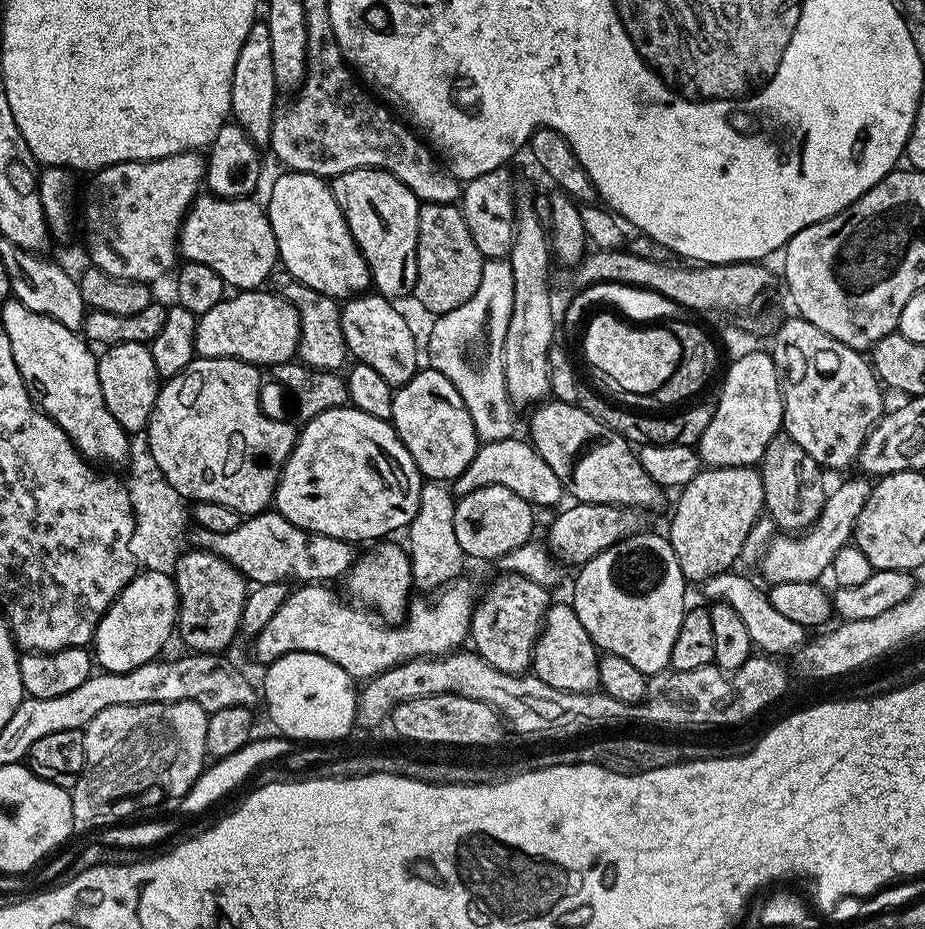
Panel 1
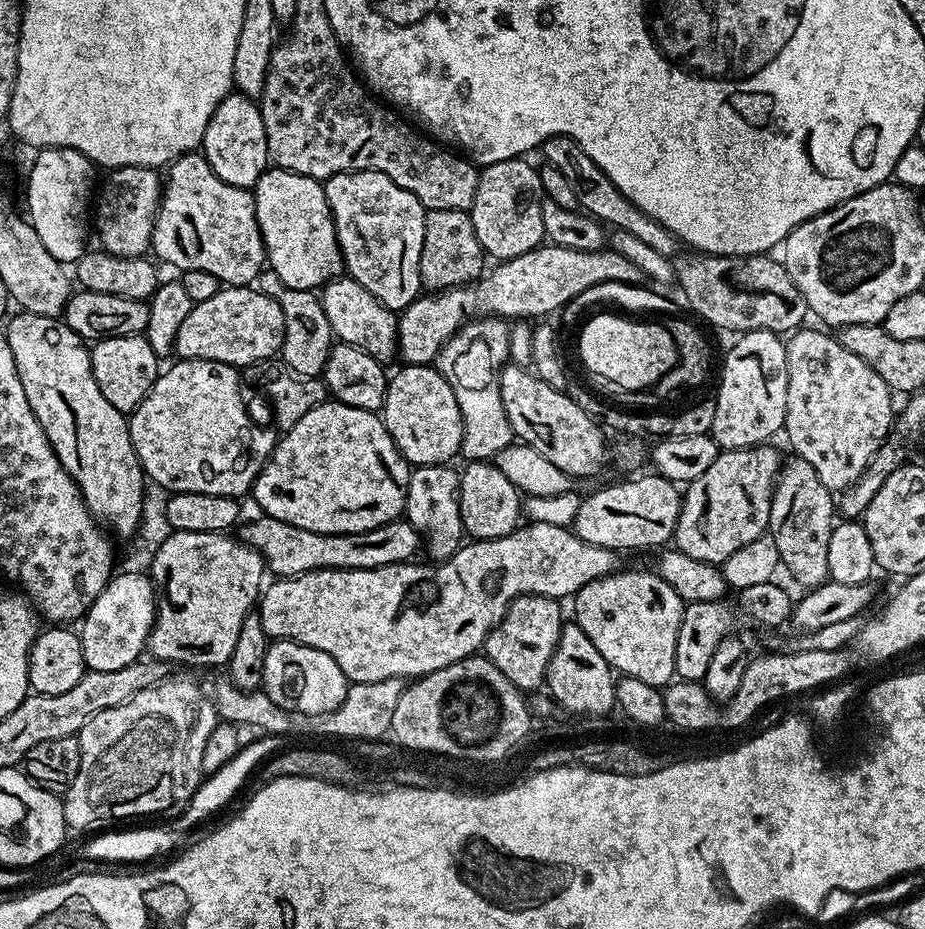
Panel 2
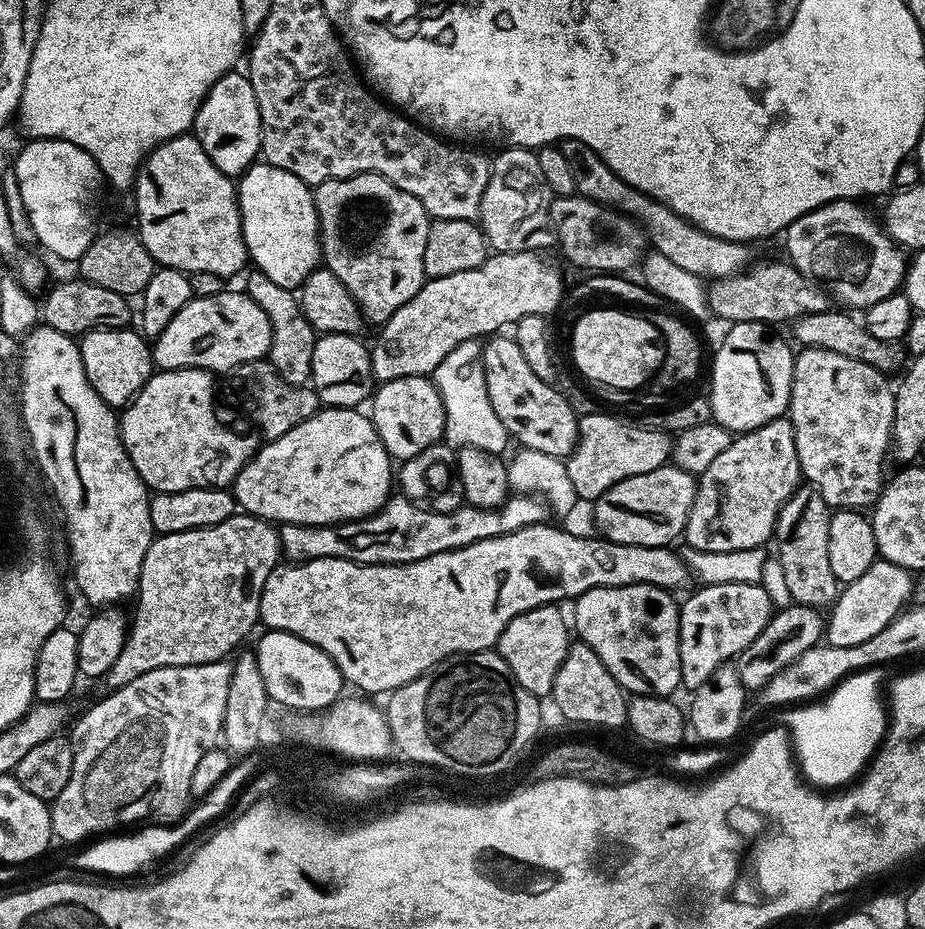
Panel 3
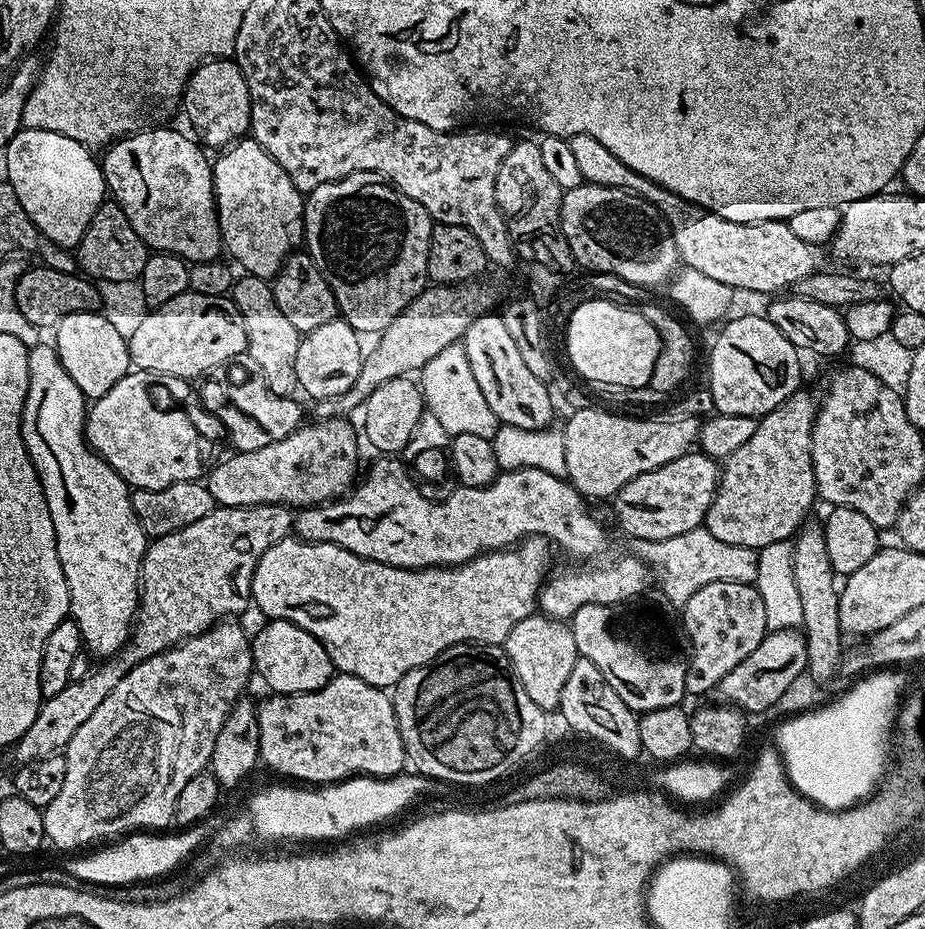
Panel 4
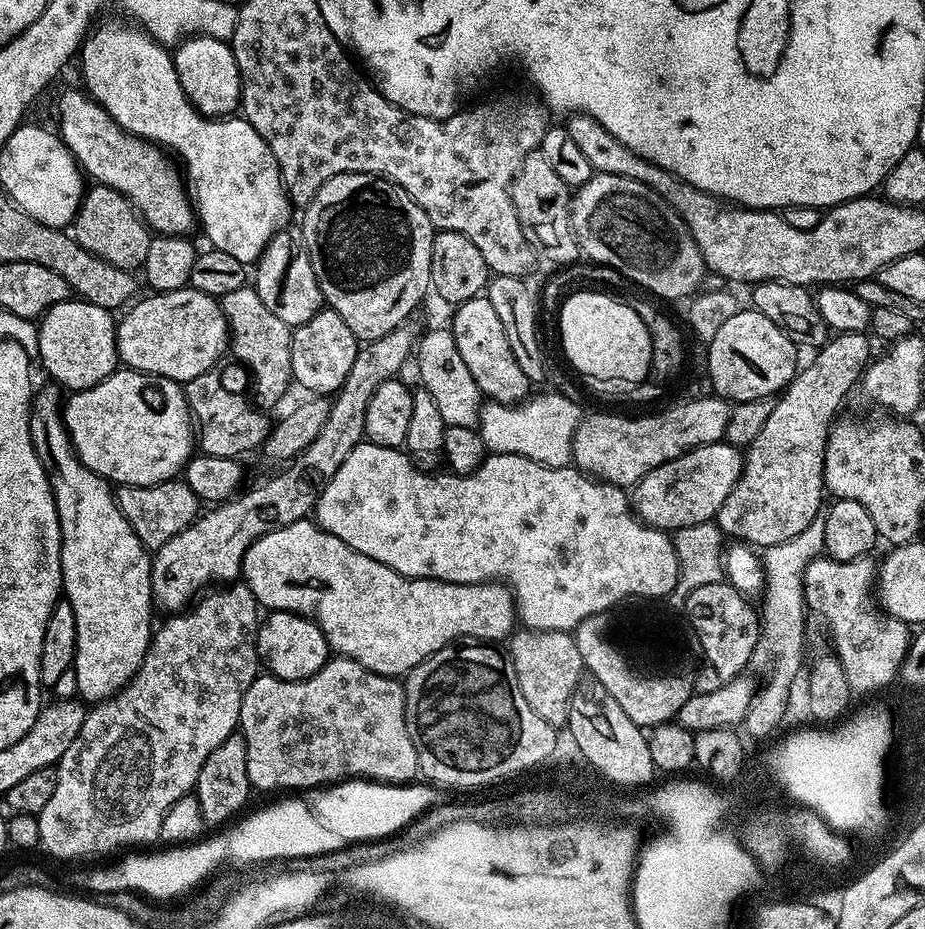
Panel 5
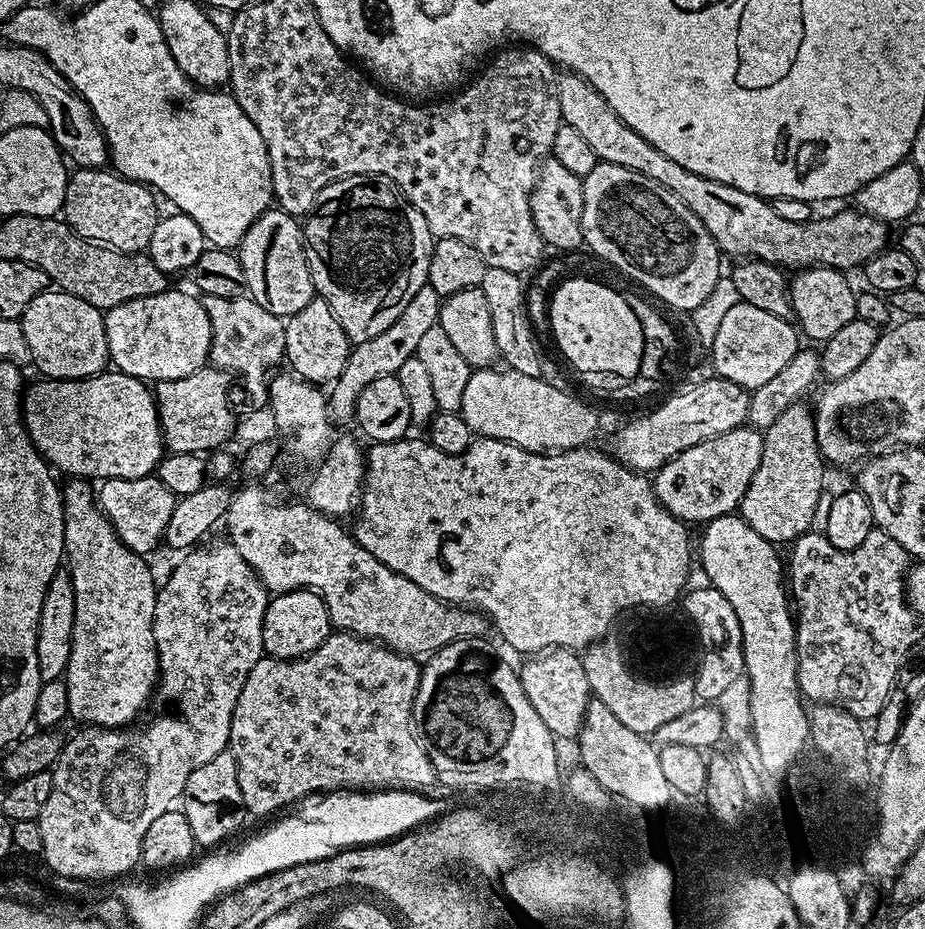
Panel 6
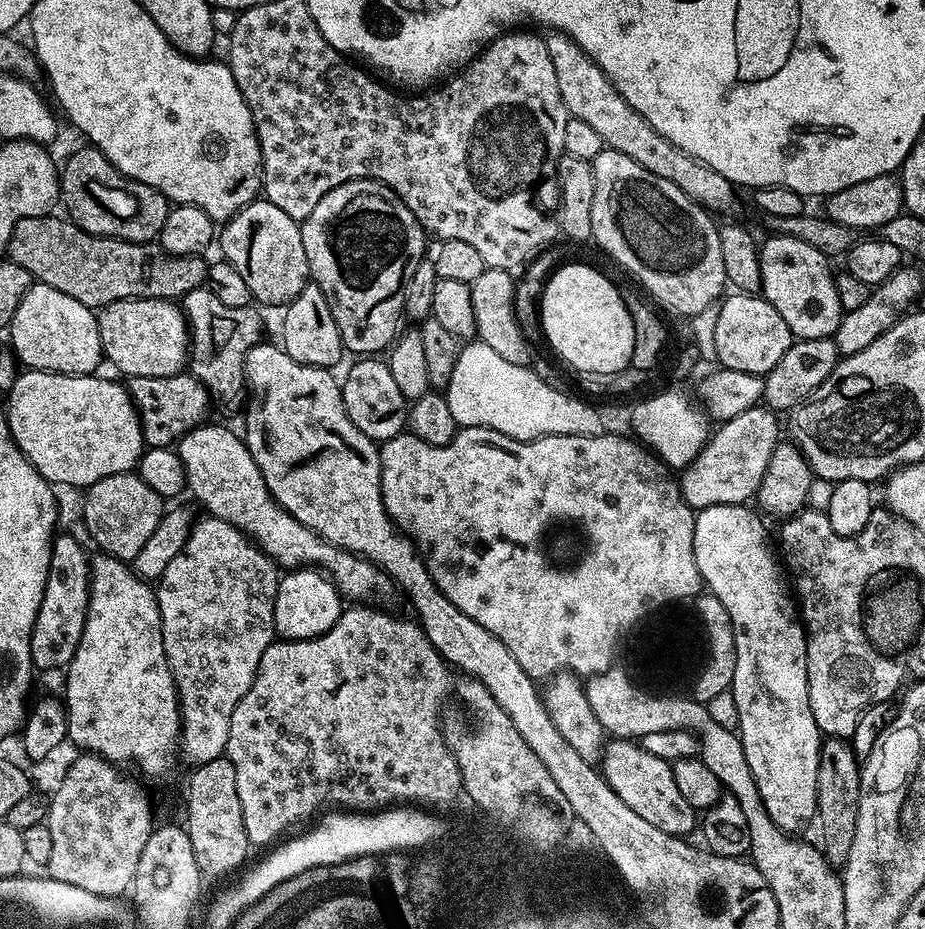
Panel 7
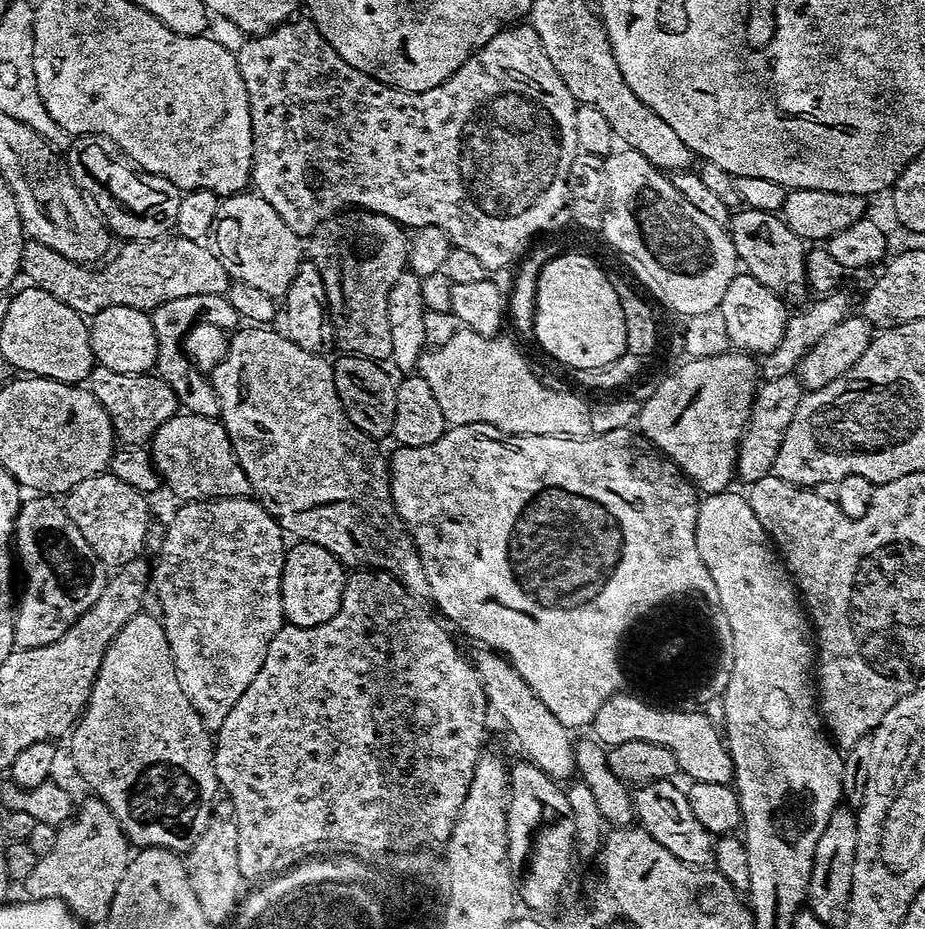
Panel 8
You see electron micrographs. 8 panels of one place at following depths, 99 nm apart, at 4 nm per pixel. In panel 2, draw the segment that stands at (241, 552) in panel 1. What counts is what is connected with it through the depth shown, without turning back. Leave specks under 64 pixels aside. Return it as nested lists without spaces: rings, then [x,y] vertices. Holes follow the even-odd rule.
[[[263,514],[257,517],[257,520],[250,521],[248,525],[245,523],[239,529],[238,536],[264,557],[267,571],[276,578],[301,576],[323,568],[381,568],[387,564],[402,564],[411,561],[415,557],[412,555],[416,551],[419,553],[422,548],[420,536],[404,518],[383,524],[369,532],[323,536],[302,530],[298,526],[290,526],[290,522],[278,522],[278,518]]]

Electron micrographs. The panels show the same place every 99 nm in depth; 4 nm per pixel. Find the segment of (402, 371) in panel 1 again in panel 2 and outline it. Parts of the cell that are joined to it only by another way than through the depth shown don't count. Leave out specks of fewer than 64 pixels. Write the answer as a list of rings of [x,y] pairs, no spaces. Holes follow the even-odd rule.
[[[341,274],[324,285],[319,297],[322,310],[326,310],[326,322],[330,322],[330,330],[339,343],[358,346],[358,350],[366,350],[366,354],[381,362],[397,359],[397,313],[378,302],[378,298],[374,298],[374,294],[366,290],[366,286],[362,286],[347,274]]]

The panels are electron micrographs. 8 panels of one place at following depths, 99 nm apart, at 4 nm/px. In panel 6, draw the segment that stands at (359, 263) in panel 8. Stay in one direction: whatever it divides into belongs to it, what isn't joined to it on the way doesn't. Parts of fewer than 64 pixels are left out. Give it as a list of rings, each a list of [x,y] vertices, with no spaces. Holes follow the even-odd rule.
[[[347,176],[326,186],[326,190],[322,190],[318,194],[316,205],[313,206],[311,212],[303,217],[302,235],[304,253],[308,259],[308,269],[312,275],[312,285],[316,288],[316,296],[328,303],[334,318],[338,318],[338,326],[342,326],[342,330],[353,345],[366,342],[370,338],[378,338],[378,334],[382,334],[382,330],[390,330],[390,326],[394,326],[394,318],[398,318],[398,314],[402,314],[402,310],[406,310],[406,302],[410,302],[410,298],[414,298],[414,294],[418,294],[418,290],[422,290],[422,286],[428,282],[430,254],[434,243],[430,226],[426,226],[426,218],[422,218],[420,211],[409,204],[396,185],[384,176]]]

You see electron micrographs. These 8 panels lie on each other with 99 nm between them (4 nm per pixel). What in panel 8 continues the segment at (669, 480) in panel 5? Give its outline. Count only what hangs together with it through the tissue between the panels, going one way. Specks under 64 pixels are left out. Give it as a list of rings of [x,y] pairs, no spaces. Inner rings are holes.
[[[795,375],[763,381],[752,397],[752,408],[748,411],[748,423],[736,446],[735,471],[751,482],[769,475],[774,466],[774,458],[778,458],[778,446],[782,446],[782,438],[786,438],[786,430],[790,426],[790,418],[794,418],[794,410],[798,410],[802,389]]]

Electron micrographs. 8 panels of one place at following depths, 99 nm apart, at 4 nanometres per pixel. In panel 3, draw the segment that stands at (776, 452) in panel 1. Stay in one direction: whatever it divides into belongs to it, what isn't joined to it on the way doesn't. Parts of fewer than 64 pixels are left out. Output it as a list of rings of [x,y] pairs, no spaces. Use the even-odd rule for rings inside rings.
[[[811,486],[797,488],[778,514],[774,533],[775,555],[786,576],[787,589],[790,590],[790,598],[794,604],[824,610],[836,602],[838,582],[834,578],[834,570],[830,570],[828,545],[831,517],[828,503]]]

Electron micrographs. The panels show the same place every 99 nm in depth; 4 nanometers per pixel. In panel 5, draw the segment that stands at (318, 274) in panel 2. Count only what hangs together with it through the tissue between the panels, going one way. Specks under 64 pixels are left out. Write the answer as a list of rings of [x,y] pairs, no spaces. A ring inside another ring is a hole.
[[[132,22],[127,23],[97,27],[80,45],[78,61],[80,72],[84,75],[83,87],[110,114],[110,118],[122,126],[122,130],[178,158],[199,227],[204,227],[204,236],[209,240],[207,243],[238,258],[238,262],[246,266],[255,265],[270,238],[289,227],[291,220],[288,219],[294,211],[278,170],[278,162],[274,154],[270,154],[270,146],[266,146],[262,134],[258,134],[258,130],[254,130],[254,126],[239,115],[209,118],[201,114],[188,101],[178,82],[172,52],[143,28]]]

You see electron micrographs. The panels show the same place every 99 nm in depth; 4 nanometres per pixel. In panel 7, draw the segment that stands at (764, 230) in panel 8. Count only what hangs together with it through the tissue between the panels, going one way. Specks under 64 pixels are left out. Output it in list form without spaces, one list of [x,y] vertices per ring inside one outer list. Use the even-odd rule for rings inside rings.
[[[769,235],[764,244],[759,247],[760,253],[760,281],[761,293],[765,300],[774,306],[778,314],[786,321],[793,337],[799,340],[813,340],[814,338],[830,338],[835,335],[838,326],[841,324],[843,308],[838,297],[838,290],[835,283],[834,271],[829,264],[829,257],[812,244],[789,235]]]

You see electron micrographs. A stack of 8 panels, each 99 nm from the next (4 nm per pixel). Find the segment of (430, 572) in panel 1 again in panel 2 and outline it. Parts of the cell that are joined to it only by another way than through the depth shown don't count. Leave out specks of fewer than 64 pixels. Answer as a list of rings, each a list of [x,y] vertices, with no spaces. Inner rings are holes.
[[[421,464],[411,469],[408,478],[408,497],[404,503],[404,516],[422,541],[423,551],[429,552],[433,561],[448,560],[465,543],[466,533],[460,513],[460,472],[448,464]]]

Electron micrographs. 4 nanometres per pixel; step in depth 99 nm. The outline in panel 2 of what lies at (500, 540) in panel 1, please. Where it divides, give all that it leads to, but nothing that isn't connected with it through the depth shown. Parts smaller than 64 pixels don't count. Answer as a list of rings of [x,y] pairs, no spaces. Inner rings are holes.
[[[473,460],[465,463],[460,472],[460,513],[462,514],[462,526],[465,533],[472,540],[493,540],[494,538],[502,538],[506,534],[510,534],[521,523],[522,520],[522,494],[514,486],[514,482],[510,482],[510,478],[506,478],[506,474],[502,474],[502,470],[496,468],[495,463],[485,462],[482,460]]]

